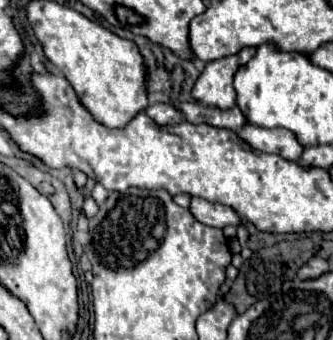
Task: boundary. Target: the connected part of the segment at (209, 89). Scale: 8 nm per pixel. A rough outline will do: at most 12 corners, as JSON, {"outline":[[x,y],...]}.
{"outline":[[255,49],[207,63],[195,81],[195,101],[231,109],[233,75]]}

